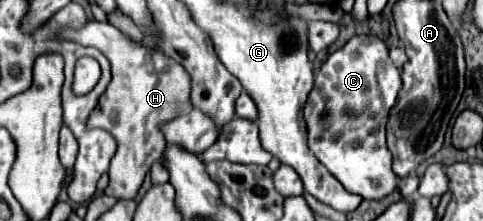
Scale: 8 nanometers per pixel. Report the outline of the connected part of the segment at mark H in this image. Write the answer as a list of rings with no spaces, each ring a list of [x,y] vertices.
[[[89,18],[79,30],[69,26],[61,28],[59,36],[81,46],[99,48],[111,62],[113,80],[101,96],[99,106],[89,116],[89,126],[103,128],[117,140],[117,152],[111,160],[109,186],[105,188],[105,194],[113,198],[135,200],[151,164],[163,158],[165,138],[159,130],[159,124],[177,118],[191,106],[189,74],[175,60],[145,48],[145,44],[131,42],[115,26],[101,24],[93,18]]]

